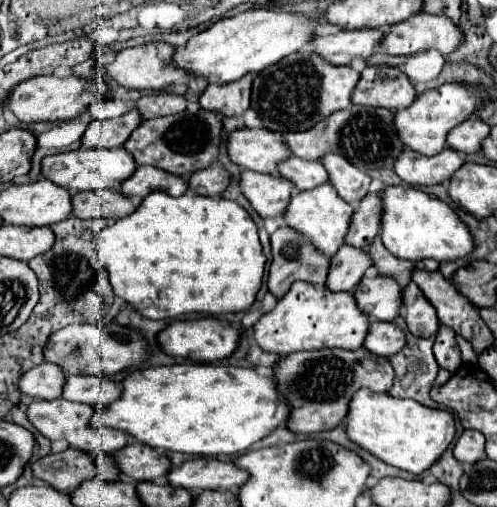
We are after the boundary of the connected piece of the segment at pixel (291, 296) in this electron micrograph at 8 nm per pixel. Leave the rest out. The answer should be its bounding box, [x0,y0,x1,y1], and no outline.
[252,281,370,357]

